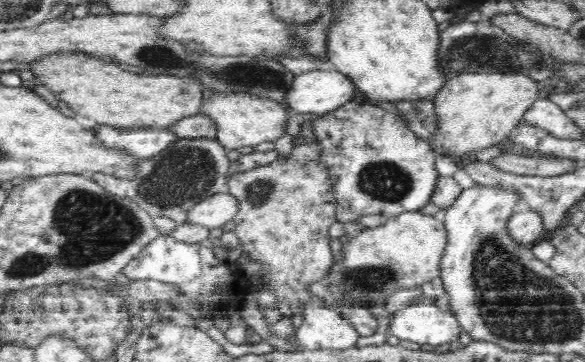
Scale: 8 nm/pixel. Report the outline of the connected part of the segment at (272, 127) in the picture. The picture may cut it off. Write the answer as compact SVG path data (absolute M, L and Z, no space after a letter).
M212 95L204 101L202 111L214 118L218 124L217 140L228 150L236 150L247 146L257 146L264 142L273 142L286 135L288 123L293 111L288 111L275 101L254 97L253 95Z

